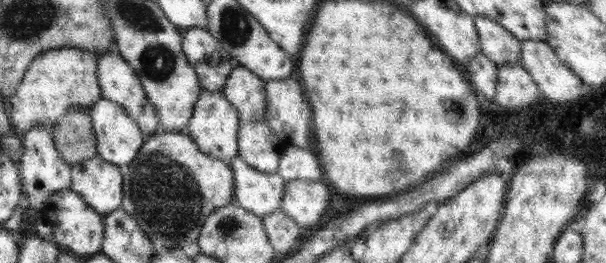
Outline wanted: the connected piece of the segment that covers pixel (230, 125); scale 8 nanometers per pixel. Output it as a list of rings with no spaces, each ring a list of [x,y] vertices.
[[[202,90],[189,121],[186,133],[196,142],[202,153],[230,164],[238,155],[238,130],[242,122],[238,110],[223,96],[221,92]]]

